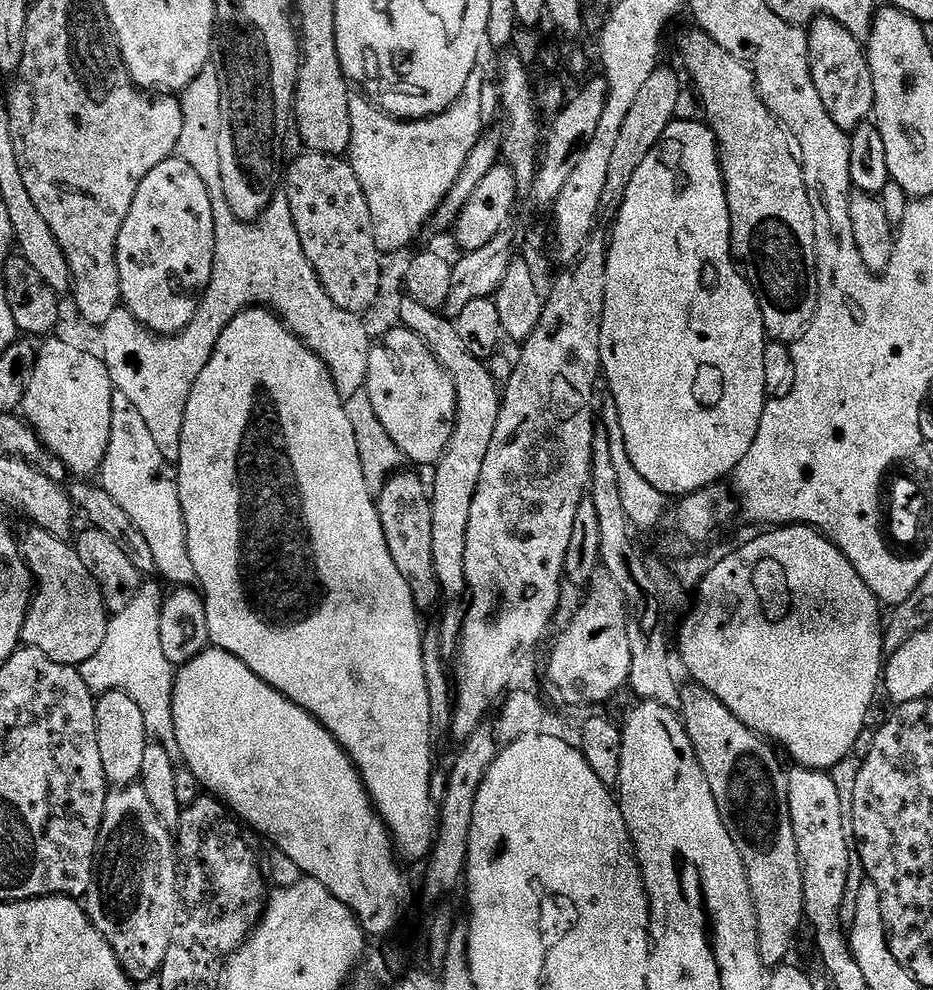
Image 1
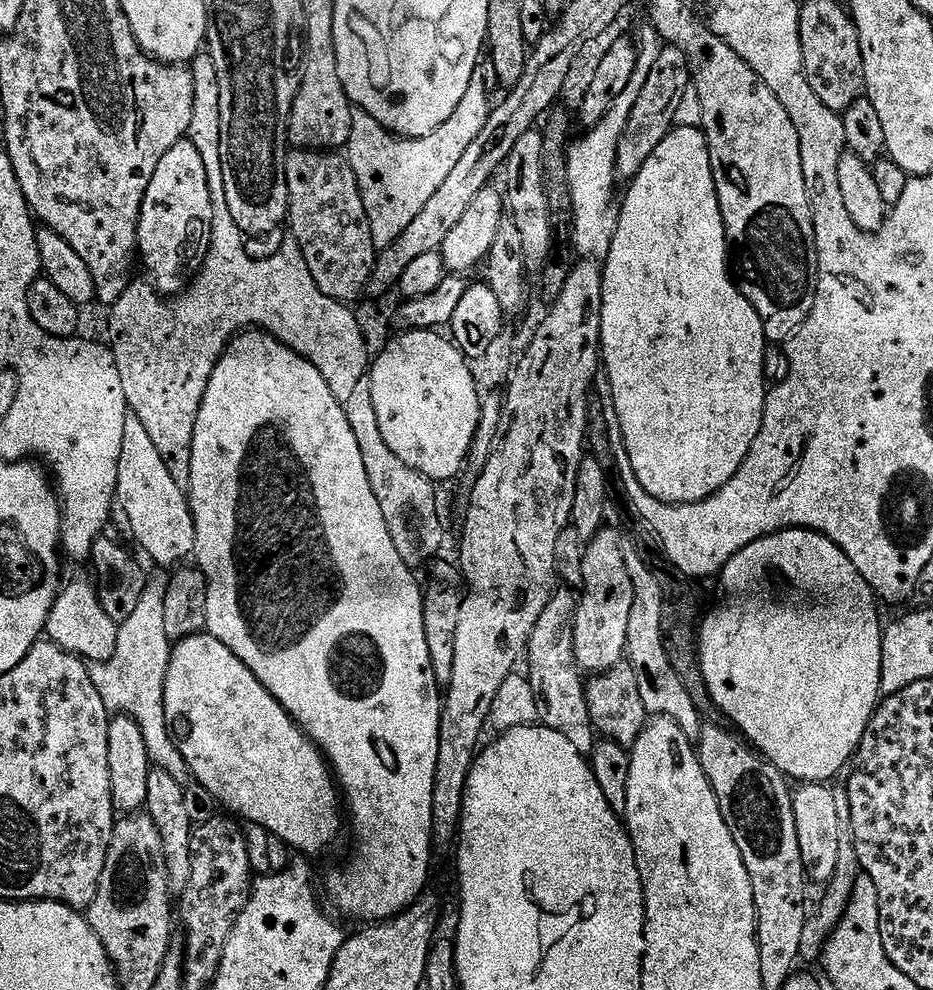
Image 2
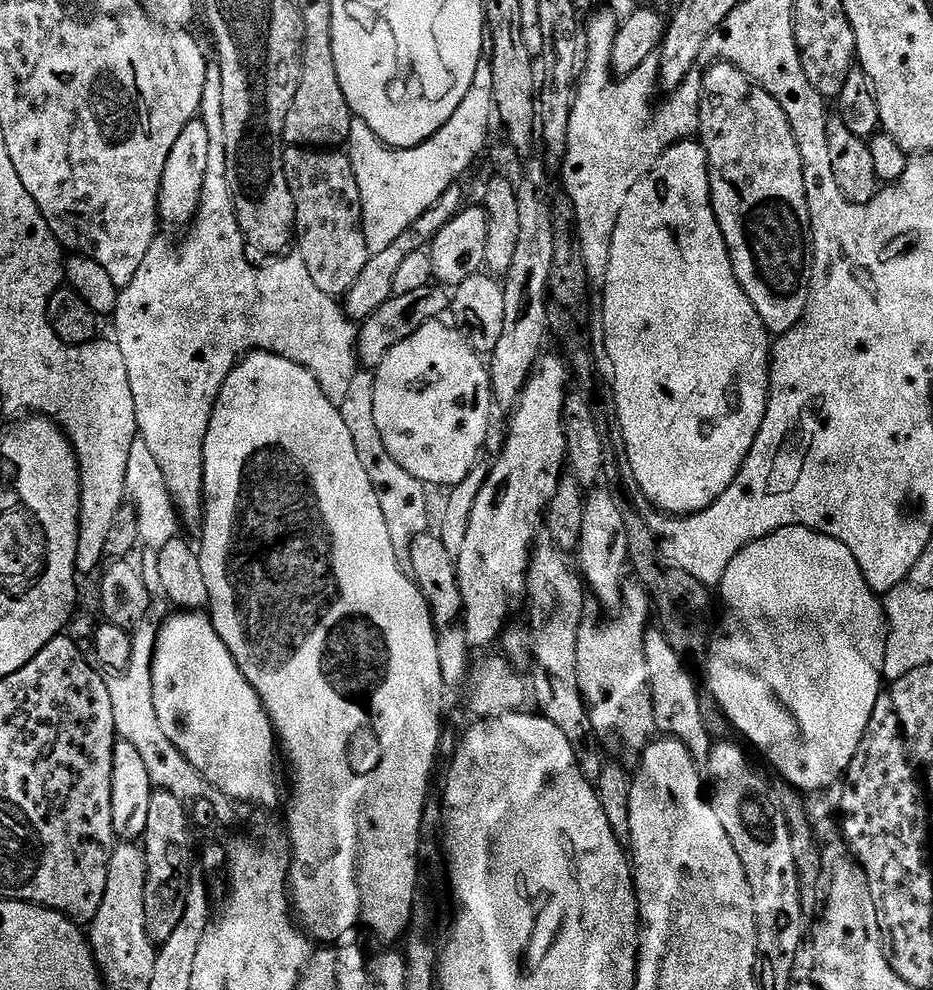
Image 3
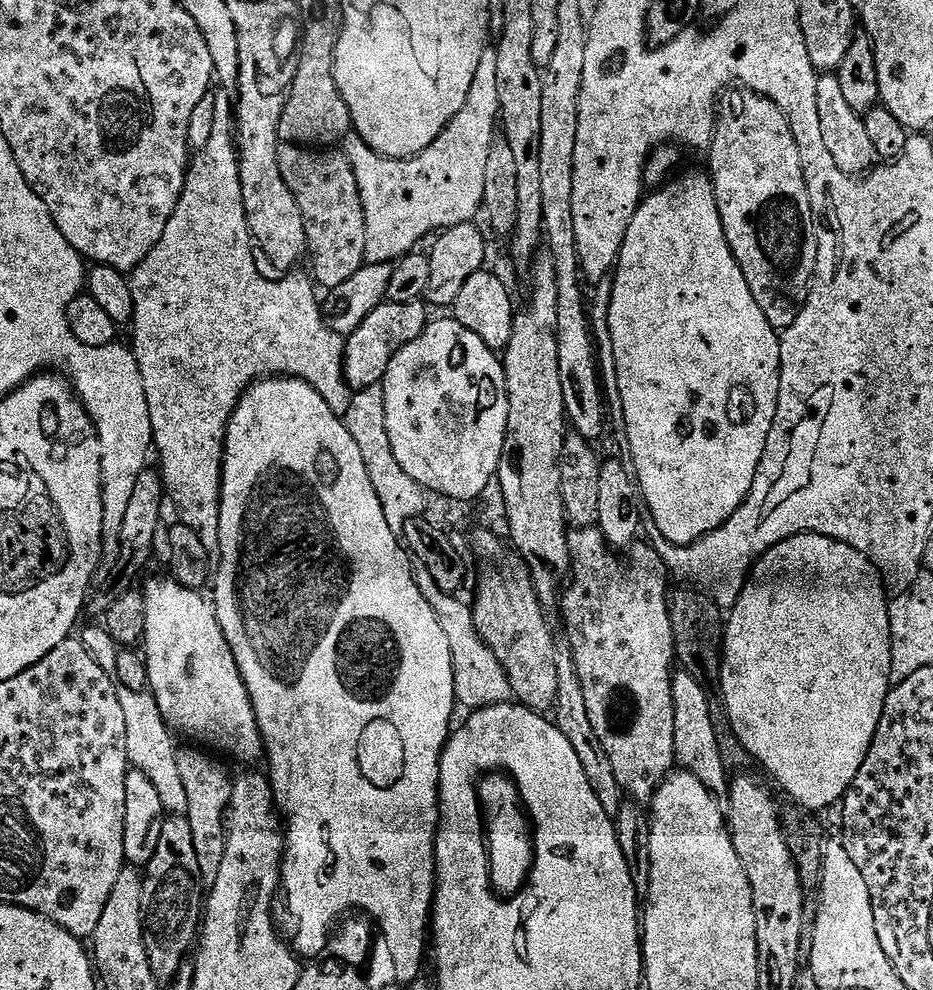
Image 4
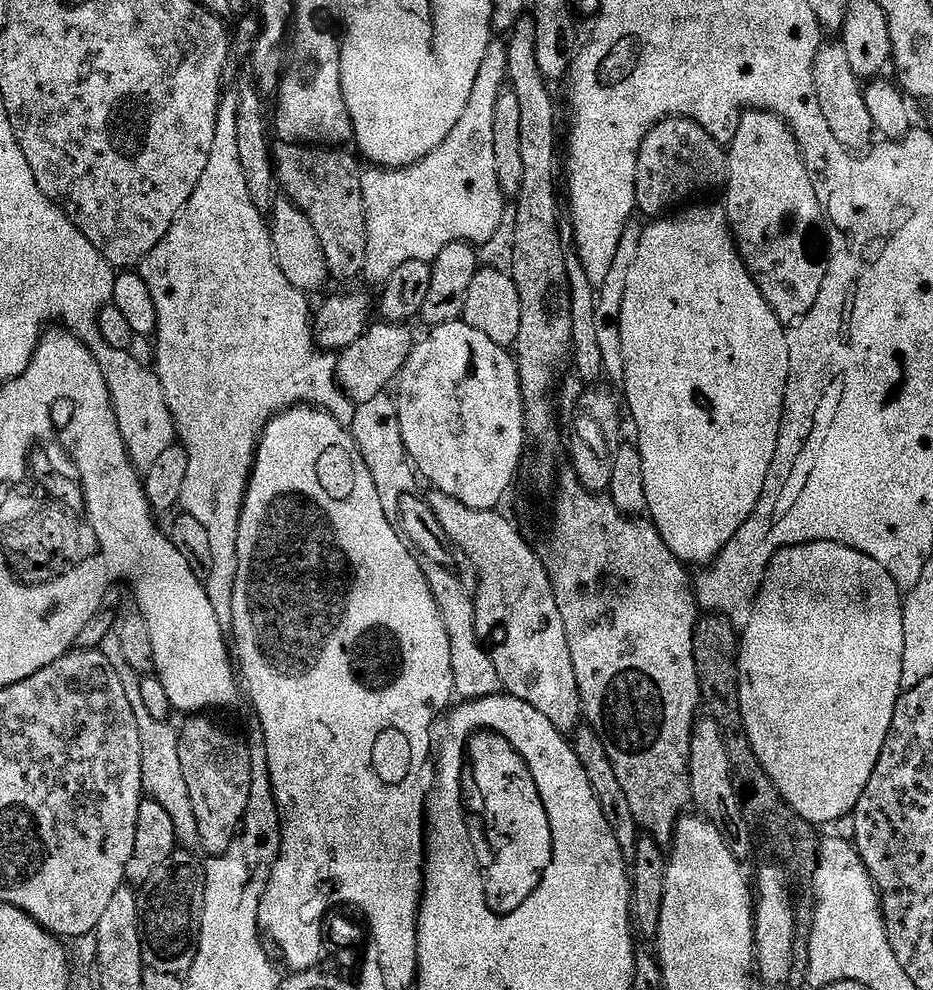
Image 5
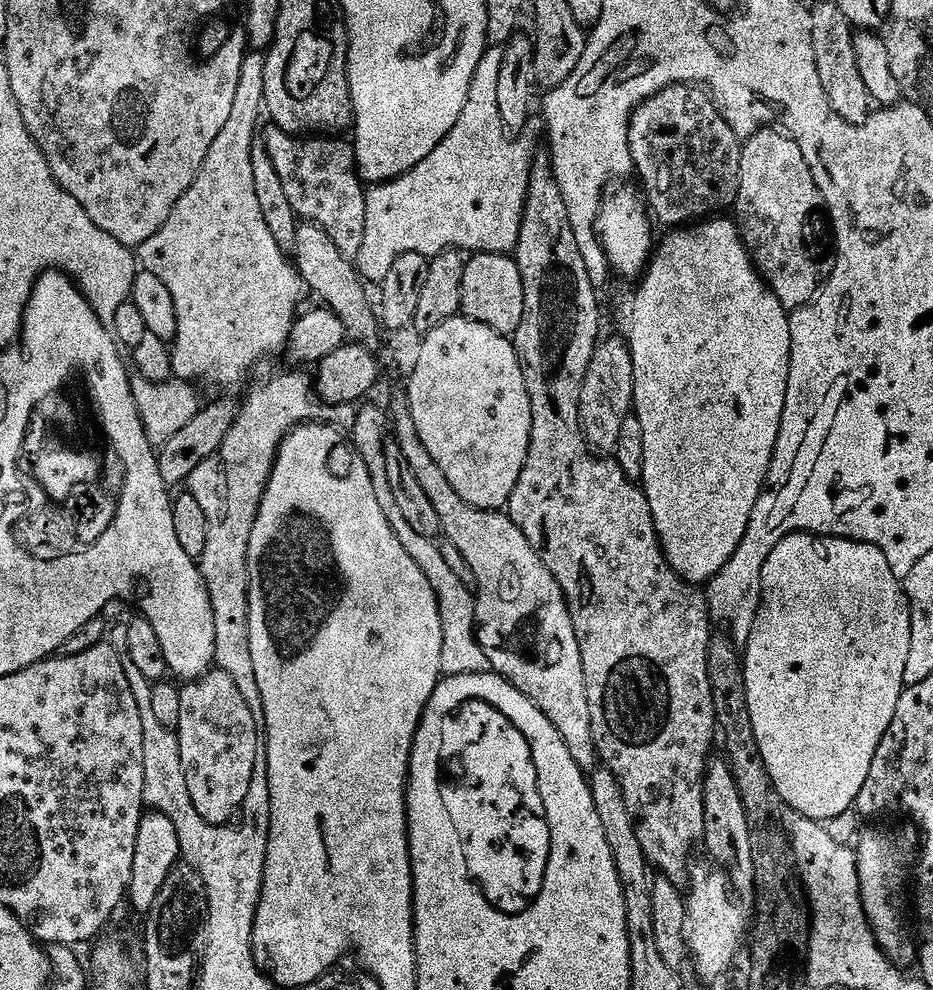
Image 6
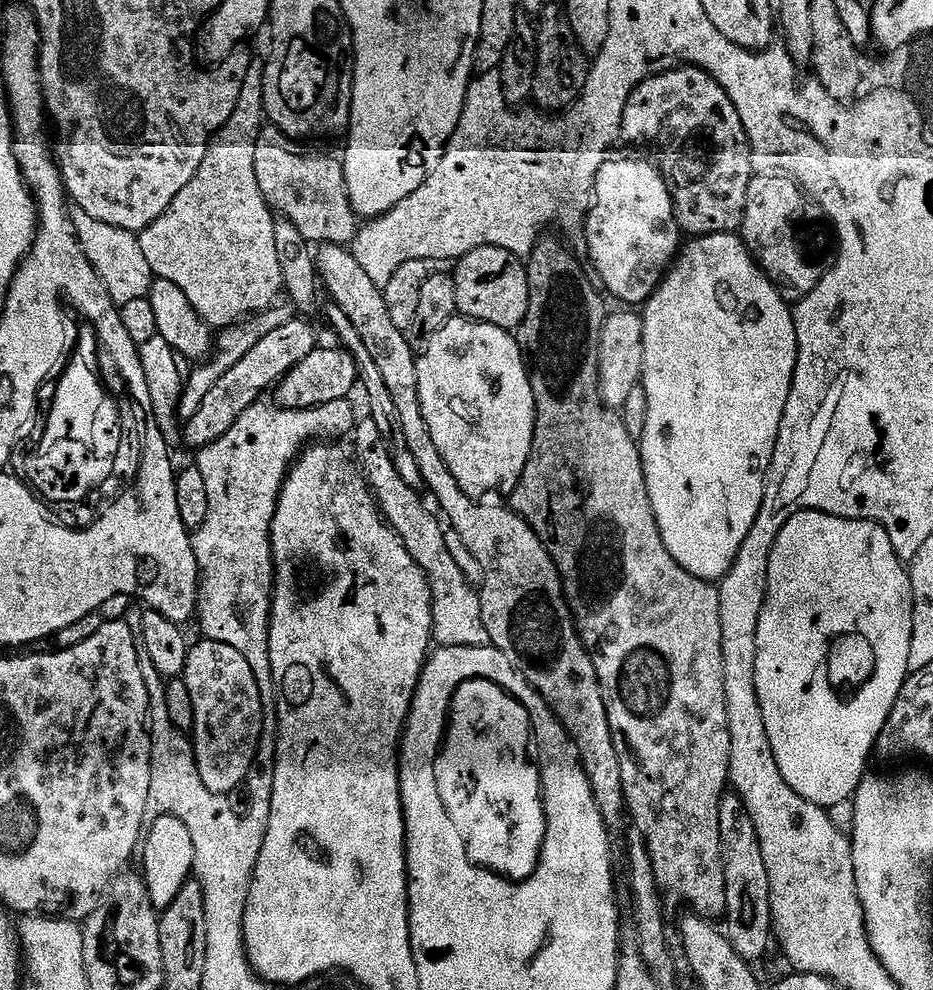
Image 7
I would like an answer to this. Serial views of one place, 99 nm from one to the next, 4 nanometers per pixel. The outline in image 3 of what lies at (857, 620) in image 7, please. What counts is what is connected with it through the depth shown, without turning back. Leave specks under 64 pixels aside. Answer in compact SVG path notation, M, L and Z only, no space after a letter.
M790 526L778 530L761 540L747 544L737 556L726 566L726 574L718 585L718 600L724 603L724 617L720 620L720 629L715 629L708 646L706 665L708 664L707 691L718 702L724 711L724 717L733 729L736 728L793 784L808 794L820 794L836 779L847 773L850 762L862 742L868 729L870 718L874 714L874 706L878 702L884 679L884 659L888 645L888 618L884 615L881 597L873 592L866 582L854 554L842 546L834 538L821 532L811 532L802 526Z

